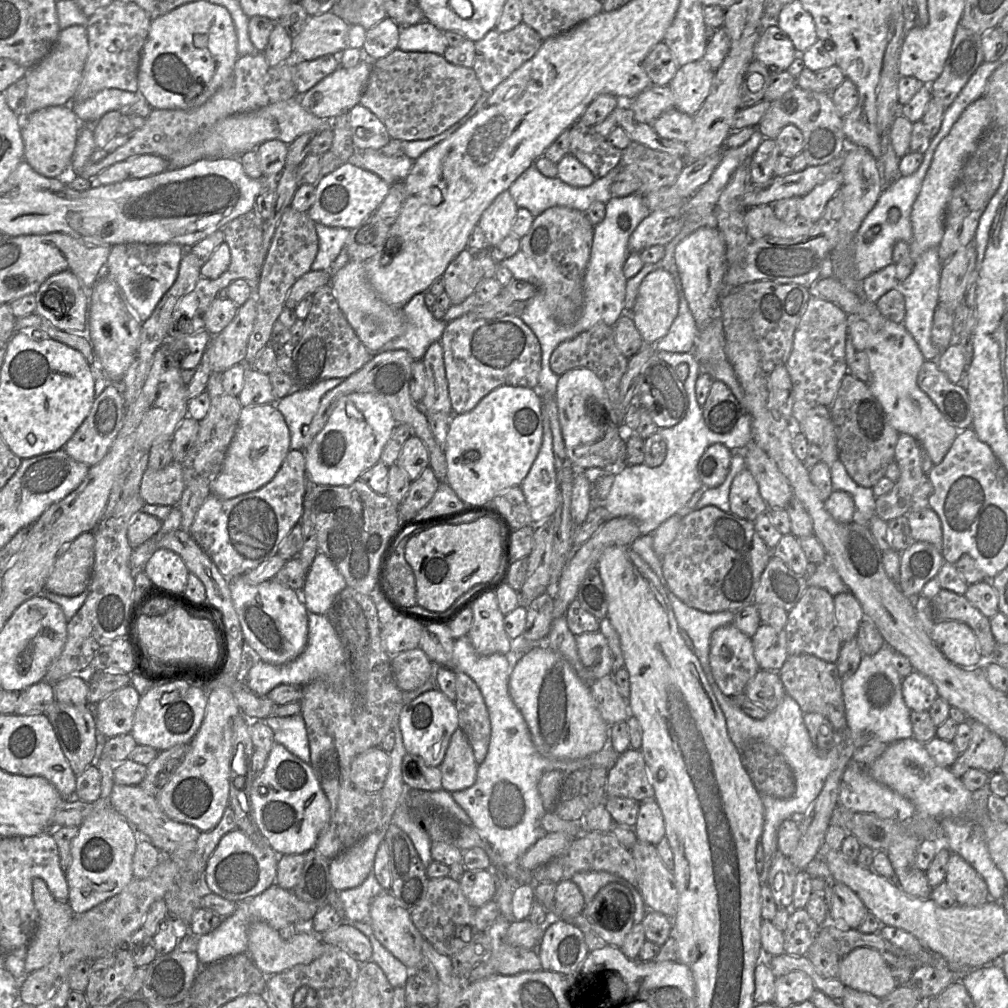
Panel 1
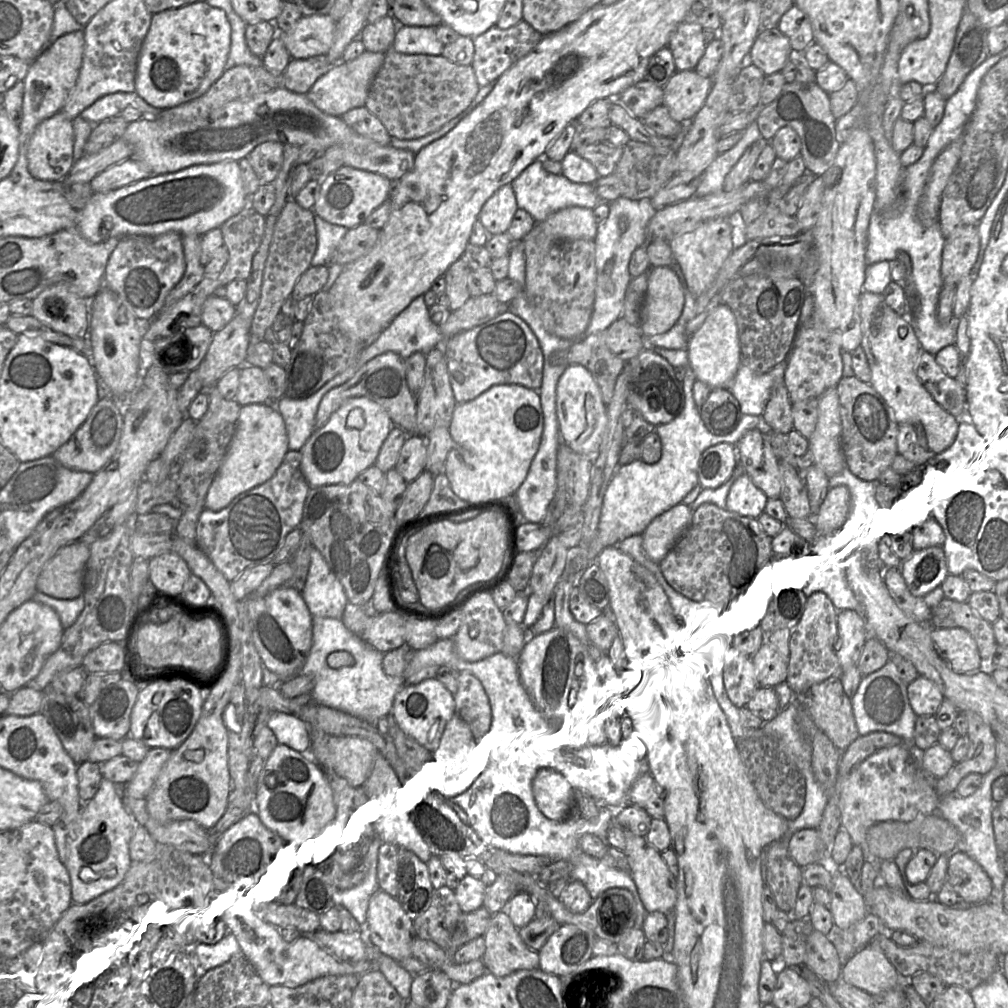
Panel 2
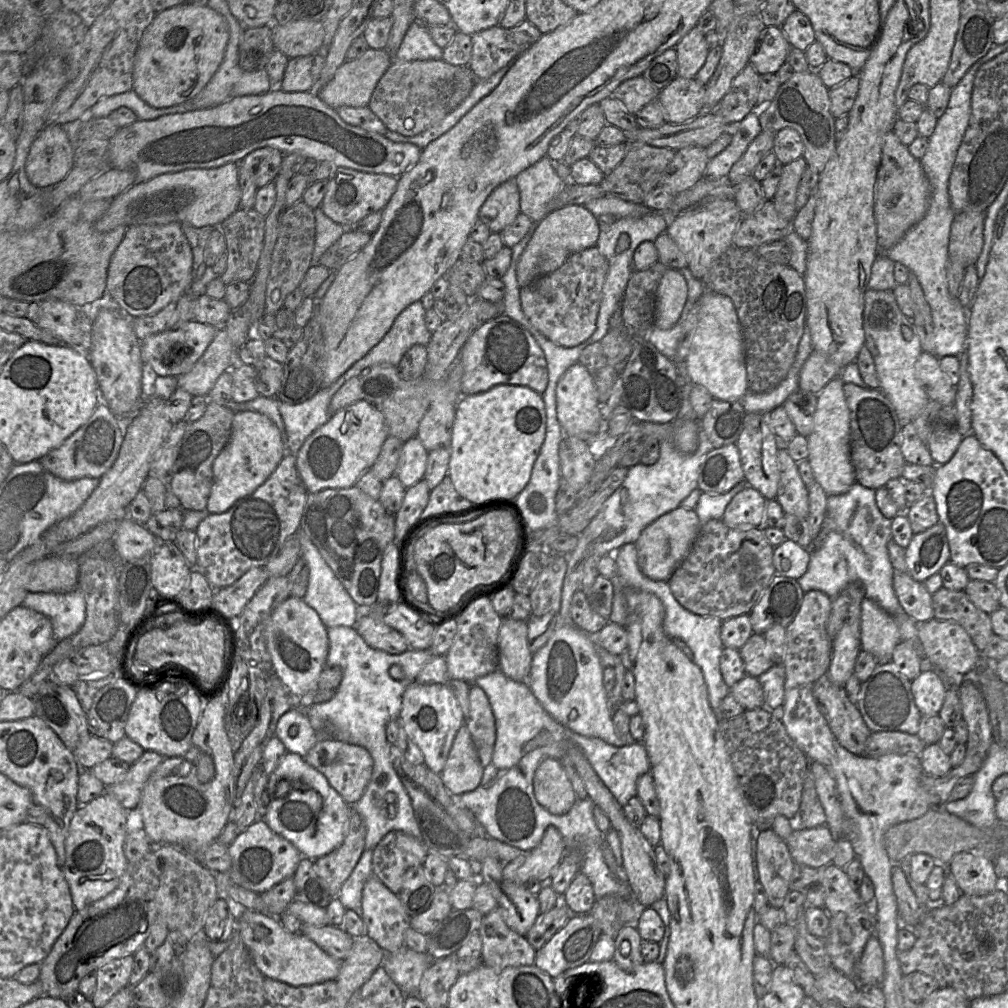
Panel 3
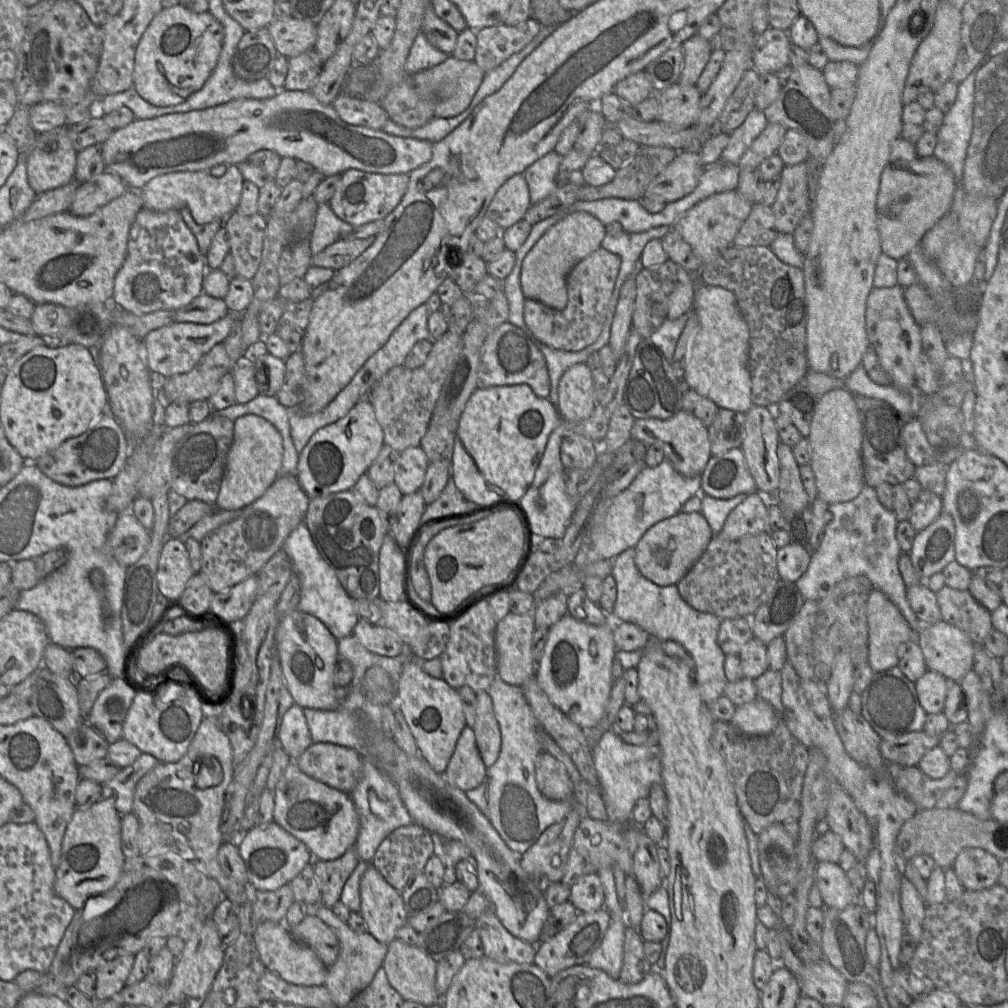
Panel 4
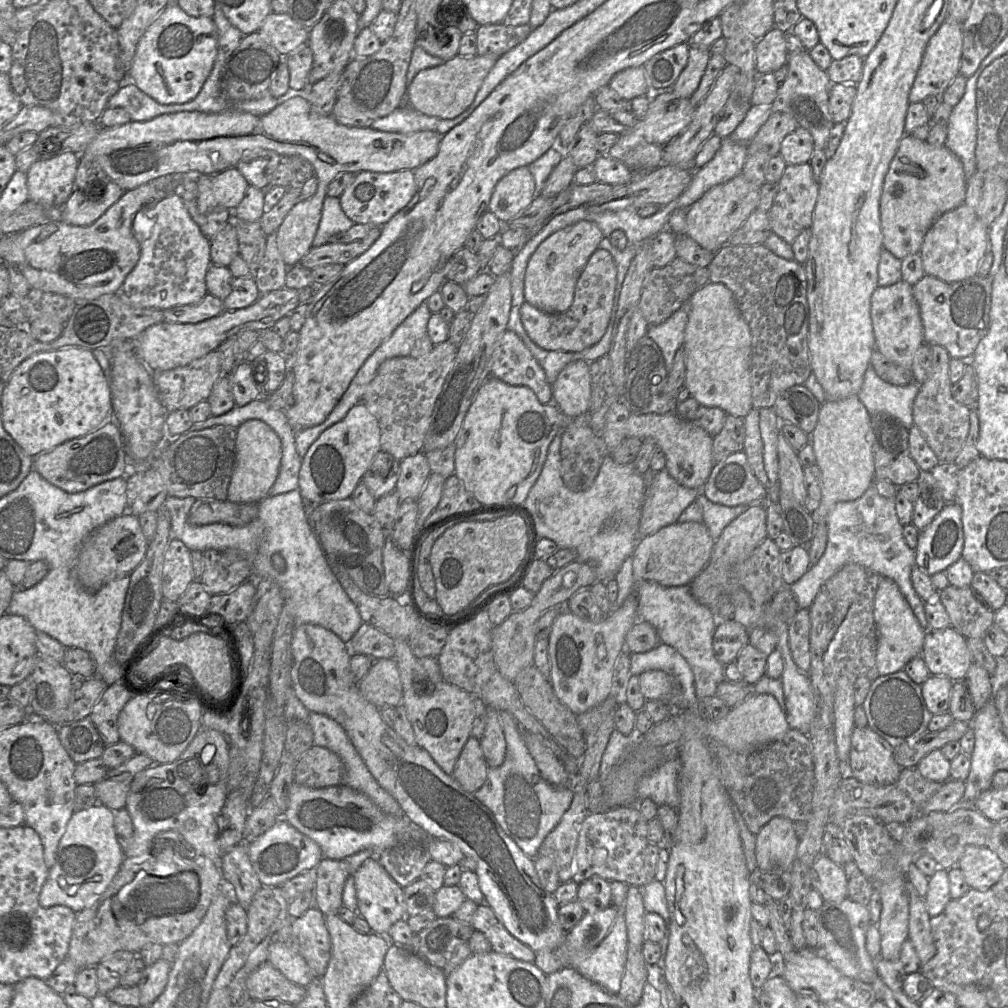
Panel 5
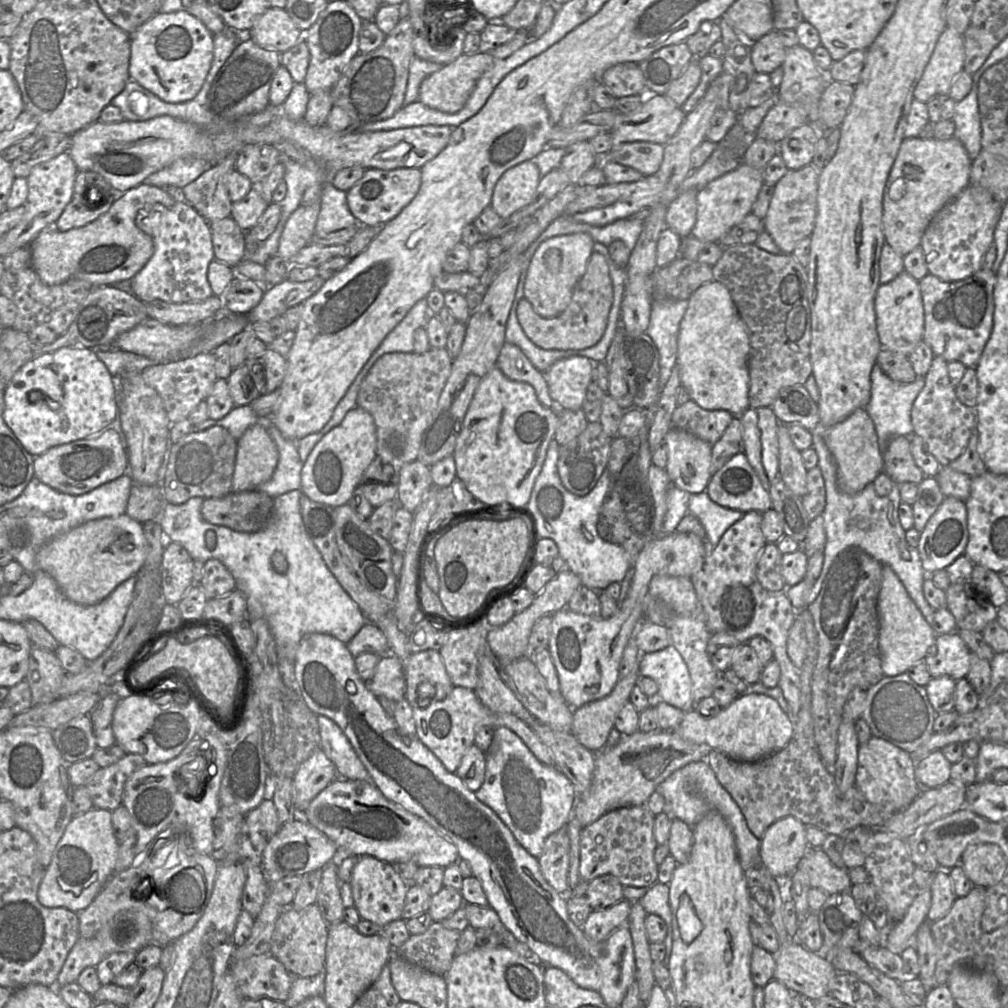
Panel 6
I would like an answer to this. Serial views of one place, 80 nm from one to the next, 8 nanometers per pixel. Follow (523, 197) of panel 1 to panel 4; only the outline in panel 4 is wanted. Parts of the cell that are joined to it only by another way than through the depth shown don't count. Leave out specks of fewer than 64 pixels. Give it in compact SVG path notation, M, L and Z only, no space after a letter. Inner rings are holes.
M553 150L524 170L523 175L528 184L531 205L542 201L558 187L561 159L562 156Z

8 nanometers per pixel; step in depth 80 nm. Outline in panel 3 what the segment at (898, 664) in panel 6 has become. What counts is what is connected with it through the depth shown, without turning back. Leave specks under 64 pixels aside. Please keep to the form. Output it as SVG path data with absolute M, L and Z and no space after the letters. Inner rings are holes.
M865 598L861 604L860 639L861 650L872 654L879 664L890 662L894 649L901 642L894 617L869 598Z

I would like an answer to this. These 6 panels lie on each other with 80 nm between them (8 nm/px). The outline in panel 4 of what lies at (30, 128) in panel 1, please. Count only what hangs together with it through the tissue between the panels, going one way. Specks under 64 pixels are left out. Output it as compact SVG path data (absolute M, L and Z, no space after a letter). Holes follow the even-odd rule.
M66 127L55 128L58 147L46 151L33 147L27 153L27 179L36 194L63 186L74 180L77 151Z

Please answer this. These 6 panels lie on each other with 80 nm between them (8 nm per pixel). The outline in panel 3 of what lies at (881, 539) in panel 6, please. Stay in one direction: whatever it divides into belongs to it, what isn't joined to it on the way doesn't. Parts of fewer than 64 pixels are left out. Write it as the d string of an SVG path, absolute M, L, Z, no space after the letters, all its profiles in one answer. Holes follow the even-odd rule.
M857 481L842 495L828 496L826 515L829 533L821 545L809 548L811 559L808 569L797 579L803 592L818 590L828 597L836 597L848 584L861 583L866 598L876 602L891 616L906 613L893 588L894 568L887 545L892 540L891 521L877 507L875 490Z

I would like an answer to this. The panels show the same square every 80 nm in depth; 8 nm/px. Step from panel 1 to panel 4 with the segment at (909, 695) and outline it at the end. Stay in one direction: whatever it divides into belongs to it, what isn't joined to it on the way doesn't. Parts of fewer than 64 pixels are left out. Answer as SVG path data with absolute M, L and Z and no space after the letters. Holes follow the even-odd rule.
M927 670L915 682L919 702L927 714L943 712L949 683L945 677L932 670Z

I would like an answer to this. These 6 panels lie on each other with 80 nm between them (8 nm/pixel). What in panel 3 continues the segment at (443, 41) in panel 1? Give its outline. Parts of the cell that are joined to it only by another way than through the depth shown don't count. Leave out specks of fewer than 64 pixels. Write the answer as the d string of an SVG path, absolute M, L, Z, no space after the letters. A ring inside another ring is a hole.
M414 22L408 29L394 60L440 60L443 49L432 39L429 28L420 22Z

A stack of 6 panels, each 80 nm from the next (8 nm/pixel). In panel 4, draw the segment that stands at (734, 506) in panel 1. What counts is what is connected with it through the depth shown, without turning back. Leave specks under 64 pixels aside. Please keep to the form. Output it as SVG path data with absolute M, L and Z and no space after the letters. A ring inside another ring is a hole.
M752 492L728 515L719 535L728 540L769 533L767 528L767 497Z

